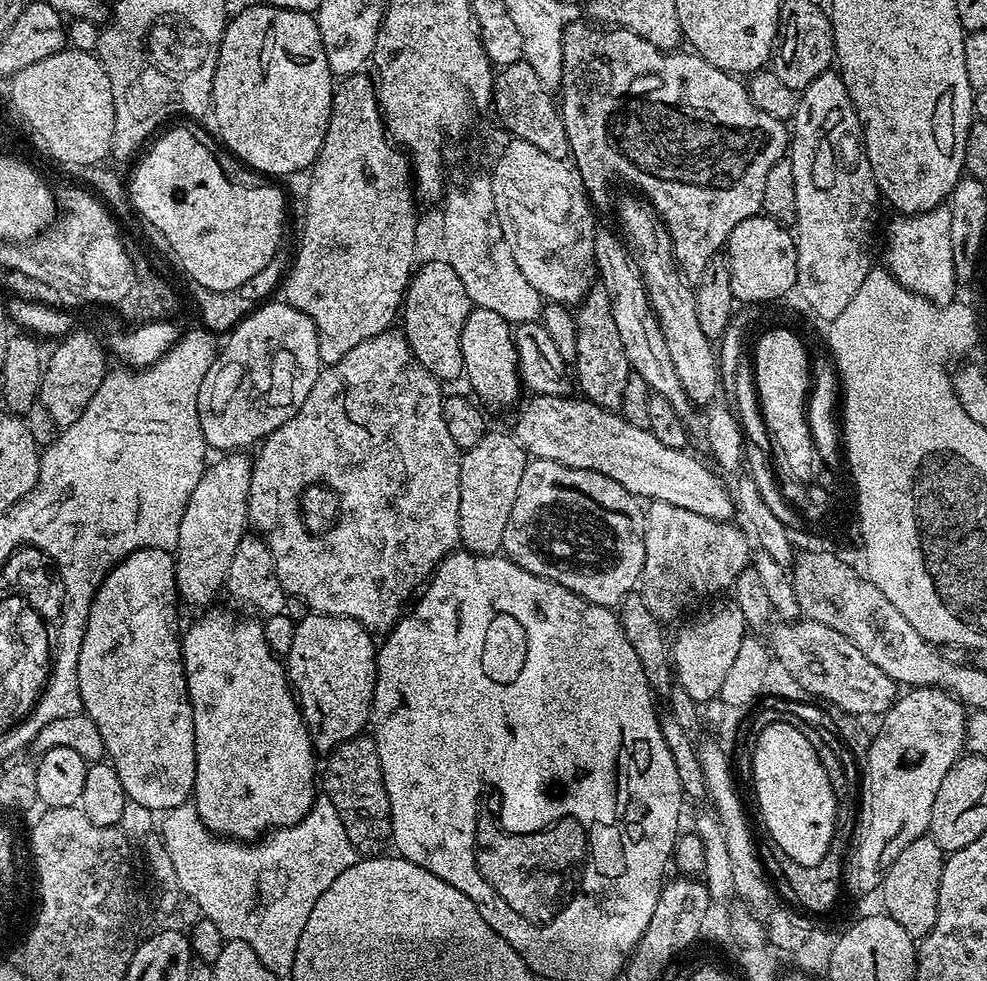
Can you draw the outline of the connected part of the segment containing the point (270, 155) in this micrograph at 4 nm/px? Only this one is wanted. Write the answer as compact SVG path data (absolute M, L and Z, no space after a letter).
M260 2L229 19L218 54L218 66L214 70L210 112L216 115L216 128L225 146L238 159L268 176L288 176L303 168L304 171L311 169L326 138L333 91L334 77L328 69L315 15Z

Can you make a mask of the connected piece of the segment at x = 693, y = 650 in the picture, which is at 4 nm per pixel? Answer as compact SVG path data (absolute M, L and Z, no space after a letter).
M735 606L708 612L701 620L686 625L677 634L676 645L673 643L670 648L674 678L682 684L683 689L697 705L703 706L708 700L719 697L722 682L725 681L726 674L729 673L745 637L746 625L740 609Z

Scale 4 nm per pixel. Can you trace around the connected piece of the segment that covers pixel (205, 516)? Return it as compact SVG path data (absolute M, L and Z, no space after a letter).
M240 450L221 456L224 457L217 464L209 463L205 467L198 486L194 486L194 494L190 494L190 502L186 502L186 510L178 526L178 542L174 549L179 599L183 603L185 600L193 604L196 610L211 605L215 601L212 599L222 592L228 579L230 562L234 562L234 554L238 550L238 542L242 542L250 524L248 495L253 457Z

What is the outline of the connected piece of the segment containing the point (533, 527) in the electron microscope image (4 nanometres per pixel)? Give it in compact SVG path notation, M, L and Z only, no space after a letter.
M529 459L526 470L522 472L522 479L518 482L518 493L517 497L514 498L513 509L510 510L510 518L506 521L506 530L502 533L500 552L518 566L522 566L522 570L530 570L530 574L545 576L547 580L553 580L566 586L566 590L574 590L574 594L586 598L586 602L594 602L603 608L619 609L624 599L637 591L645 565L646 514L639 504L641 503L637 497L630 495L618 482L612 478L607 478L604 474L598 474L597 471L578 470L574 467L562 466L561 463L550 462L549 459Z

